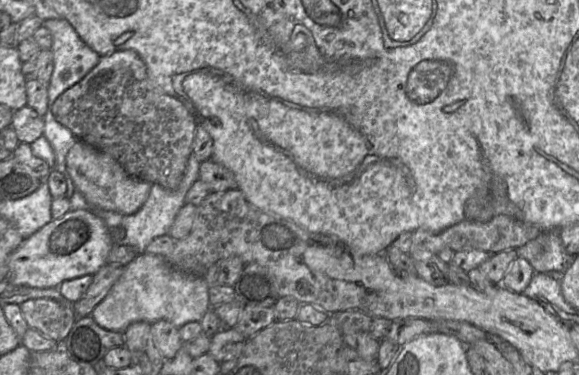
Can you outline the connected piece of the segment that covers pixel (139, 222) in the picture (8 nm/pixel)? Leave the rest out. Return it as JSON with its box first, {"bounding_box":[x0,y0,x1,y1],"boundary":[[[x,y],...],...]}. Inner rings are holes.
{"bounding_box":[70,152,201,254],"boundary":[[[192,152],[186,166],[186,170],[182,181],[176,189],[165,189],[159,184],[152,184],[150,194],[141,206],[141,208],[133,214],[123,214],[114,211],[101,209],[96,205],[89,203],[83,194],[75,187],[75,191],[70,198],[71,210],[84,209],[90,211],[94,215],[100,217],[105,222],[114,245],[130,245],[138,254],[146,252],[147,245],[156,237],[168,235],[168,232],[175,220],[180,209],[185,204],[185,196],[193,183],[199,179],[199,169],[201,162]],[[118,227],[126,230],[125,237],[120,240]]]}

